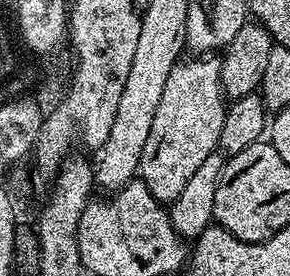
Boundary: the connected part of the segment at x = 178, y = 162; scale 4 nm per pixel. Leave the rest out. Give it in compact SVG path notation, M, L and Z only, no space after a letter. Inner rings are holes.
M218 57L190 58L194 59L183 58L172 73L168 73L164 93L160 93L160 105L156 105L156 117L152 117L148 142L144 153L140 153L138 175L148 193L163 205L174 203L204 157L219 150L220 129L224 129L228 100L222 89L222 60Z

